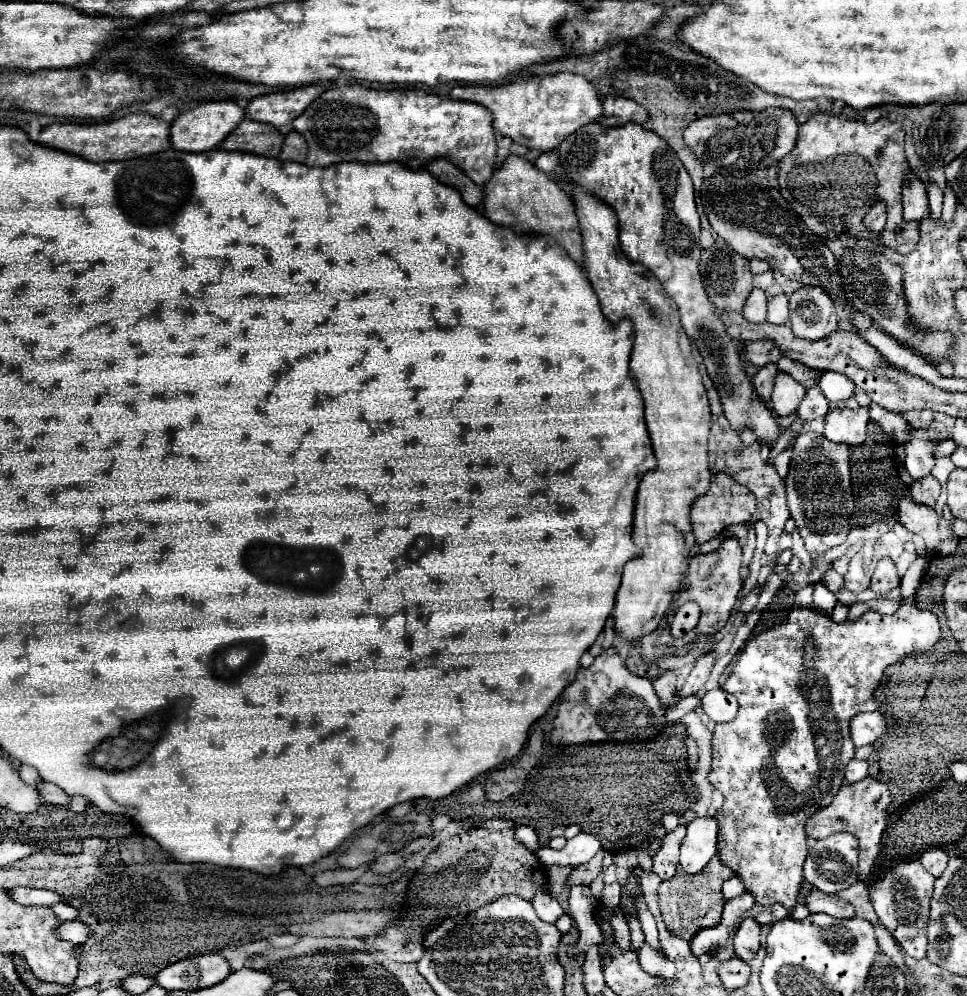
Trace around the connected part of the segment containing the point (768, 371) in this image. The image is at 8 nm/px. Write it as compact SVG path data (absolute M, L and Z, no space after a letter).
M768 364L764 368L760 368L760 372L754 378L754 390L760 396L760 400L764 400L764 404L770 408L770 398L772 398L772 386L774 386L774 378L776 378L776 364Z

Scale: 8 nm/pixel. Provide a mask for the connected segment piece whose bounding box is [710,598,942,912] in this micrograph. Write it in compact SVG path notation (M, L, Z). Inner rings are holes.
M908 598L902 602L902 606L898 608L896 614L892 616L886 616L886 614L880 614L876 610L868 610L862 614L862 618L858 618L856 622L842 622L842 624L836 624L830 620L830 616L826 614L820 614L812 608L794 608L790 610L788 614L788 620L776 628L774 624L771 628L760 632L746 644L746 648L738 654L736 658L736 664L734 664L734 672L730 674L730 678L726 680L726 684L722 686L726 692L730 692L740 708L738 708L738 714L732 722L728 724L716 724L714 728L714 740L712 740L712 754L714 754L714 760L712 760L712 772L710 772L710 782L714 784L716 790L722 792L722 796L726 798L722 810L718 812L718 826L720 826L720 836L718 836L718 854L722 858L722 862L726 866L730 866L736 876L740 876L746 884L746 890L756 898L756 904L760 906L772 906L772 904L782 904L788 912L794 910L794 906L798 904L798 898L800 898L800 888L804 884L804 874L802 874L802 866L804 866L804 860L806 860L806 854L808 854L808 844L806 844L806 832L804 832L804 826L806 826L806 820L820 808L828 806L828 802L832 802L832 798L836 796L836 792L840 790L840 786L844 784L844 770L846 770L846 764L854 758L854 742L850 738L850 720L854 718L854 714L858 712L872 712L872 710L878 710L878 702L874 698L874 690L878 688L884 671L890 665L900 661L904 656L912 653L916 650L927 650L932 648L938 640L940 640L940 622L938 622L938 616L930 610L922 610L916 606L914 598ZM808 636L814 636L816 640L816 658L804 658L804 638Z

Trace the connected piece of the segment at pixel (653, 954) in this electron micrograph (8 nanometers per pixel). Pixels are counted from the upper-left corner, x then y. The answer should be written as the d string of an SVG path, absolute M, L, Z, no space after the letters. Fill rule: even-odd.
M644 942L644 946L640 946L636 950L638 954L638 962L640 966L650 972L656 978L672 978L676 974L676 968L670 960L664 958L664 954L658 948L652 948L648 942Z

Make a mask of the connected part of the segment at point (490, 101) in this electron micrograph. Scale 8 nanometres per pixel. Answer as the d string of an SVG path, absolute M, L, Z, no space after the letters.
M568 72L514 78L496 86L454 86L450 96L488 108L492 112L492 126L496 132L542 152L558 148L566 136L590 122L596 122L602 114L600 96L594 86L584 76Z

